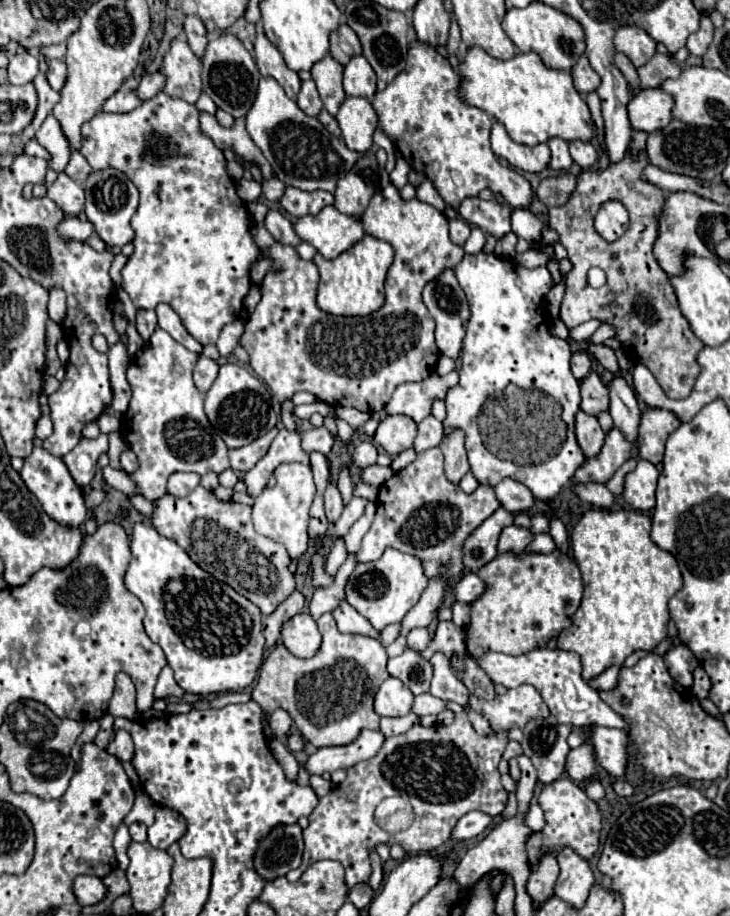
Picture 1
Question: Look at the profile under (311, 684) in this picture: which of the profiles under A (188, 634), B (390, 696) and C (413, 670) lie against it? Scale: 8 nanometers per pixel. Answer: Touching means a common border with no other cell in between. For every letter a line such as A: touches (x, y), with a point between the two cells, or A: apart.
A: touches (258, 671)
B: touches (374, 695)
C: touches (386, 668)

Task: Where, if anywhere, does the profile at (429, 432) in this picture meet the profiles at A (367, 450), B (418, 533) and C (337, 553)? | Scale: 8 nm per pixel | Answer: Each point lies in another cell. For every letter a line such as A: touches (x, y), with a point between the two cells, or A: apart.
A: apart
B: touches (427, 448)
C: apart

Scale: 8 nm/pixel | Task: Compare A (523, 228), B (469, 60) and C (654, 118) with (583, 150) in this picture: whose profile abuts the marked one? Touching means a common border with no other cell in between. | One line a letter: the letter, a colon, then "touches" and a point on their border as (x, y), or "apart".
A: apart
B: touches (581, 140)
C: apart

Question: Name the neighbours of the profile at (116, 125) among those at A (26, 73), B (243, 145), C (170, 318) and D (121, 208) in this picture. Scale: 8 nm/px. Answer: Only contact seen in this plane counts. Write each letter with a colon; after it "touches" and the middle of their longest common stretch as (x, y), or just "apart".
A: apart
B: touches (207, 134)
C: touches (180, 320)
D: touches (136, 188)

